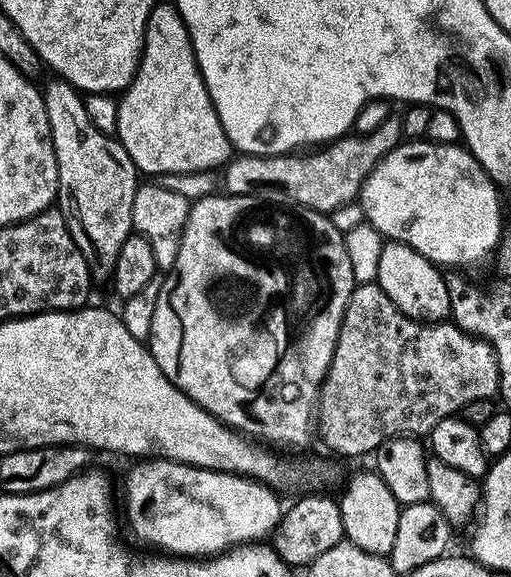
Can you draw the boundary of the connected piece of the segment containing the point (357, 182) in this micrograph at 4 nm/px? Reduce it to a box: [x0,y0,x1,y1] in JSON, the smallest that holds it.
[224,118,403,214]

